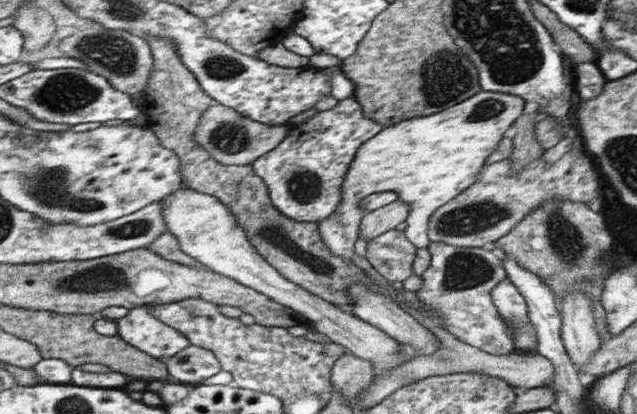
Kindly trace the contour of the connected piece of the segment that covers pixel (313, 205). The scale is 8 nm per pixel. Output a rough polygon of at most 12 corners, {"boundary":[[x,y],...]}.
{"boundary":[[354,96],[292,126],[252,164],[288,218],[340,208],[382,130]]}

